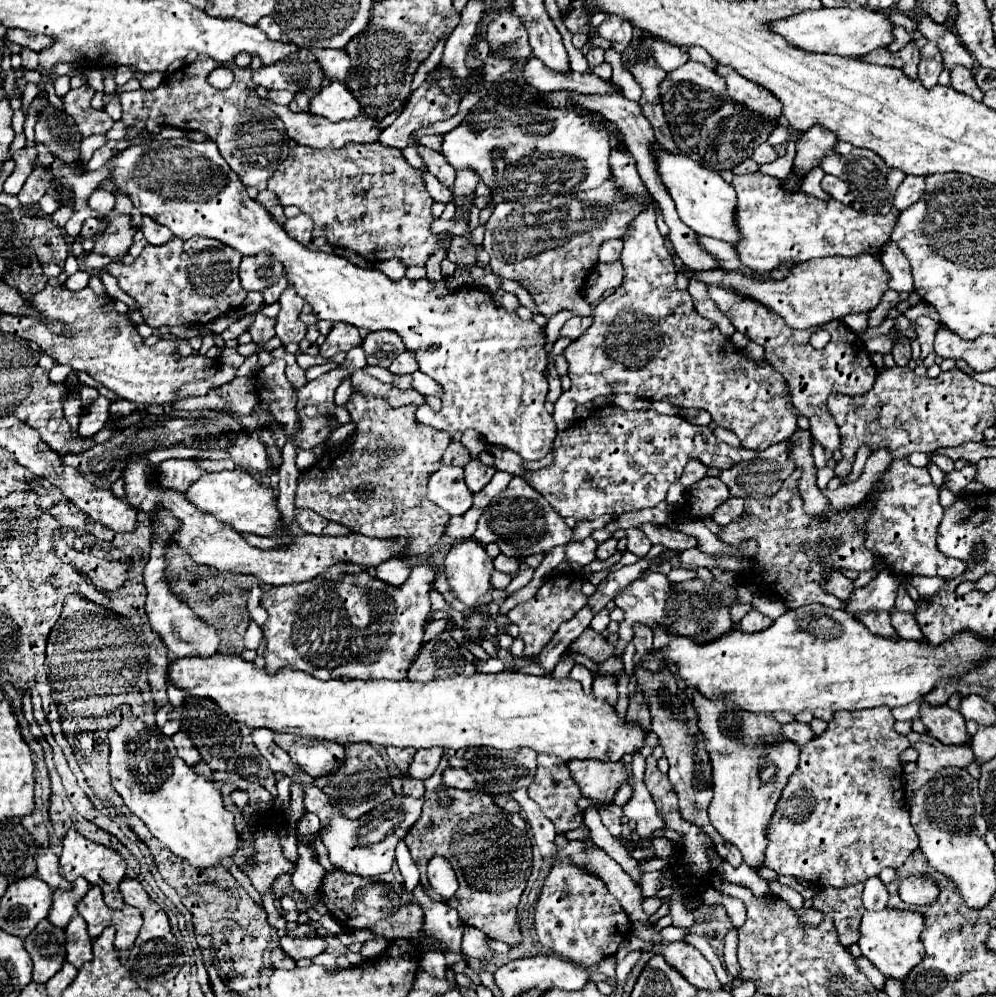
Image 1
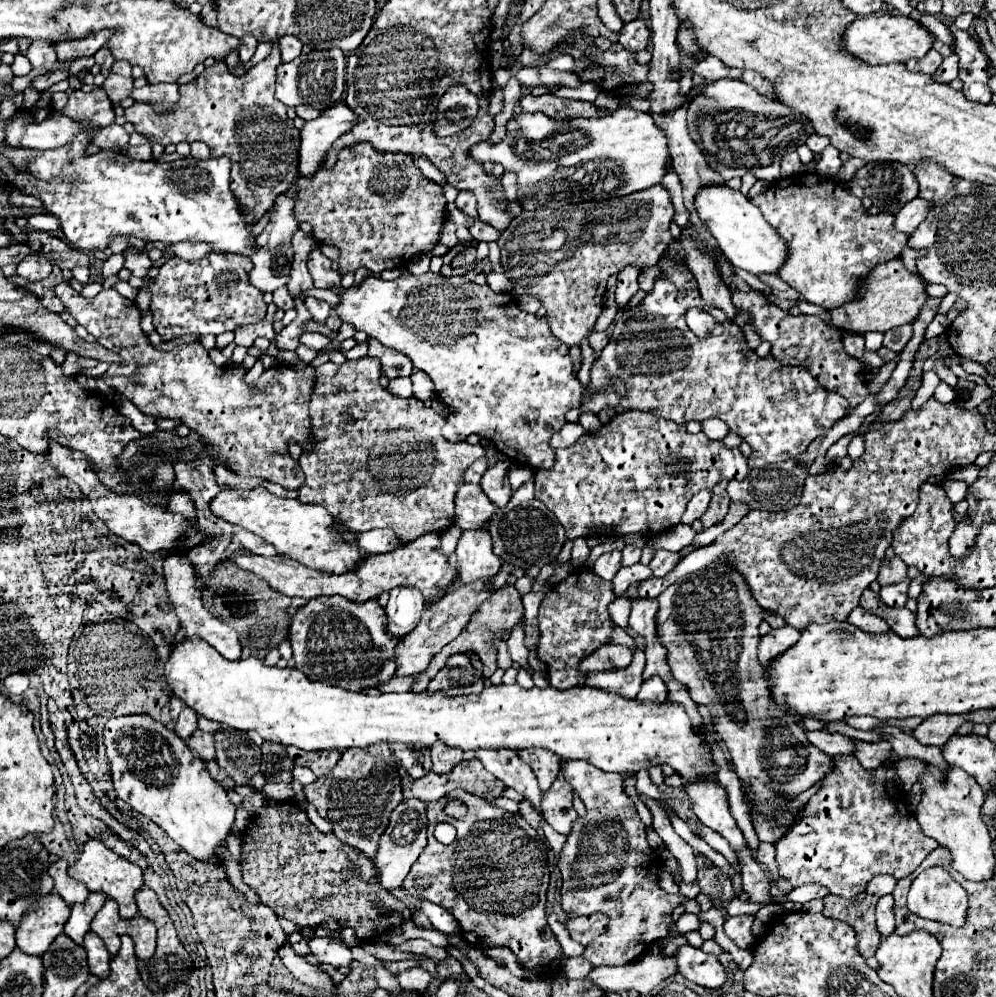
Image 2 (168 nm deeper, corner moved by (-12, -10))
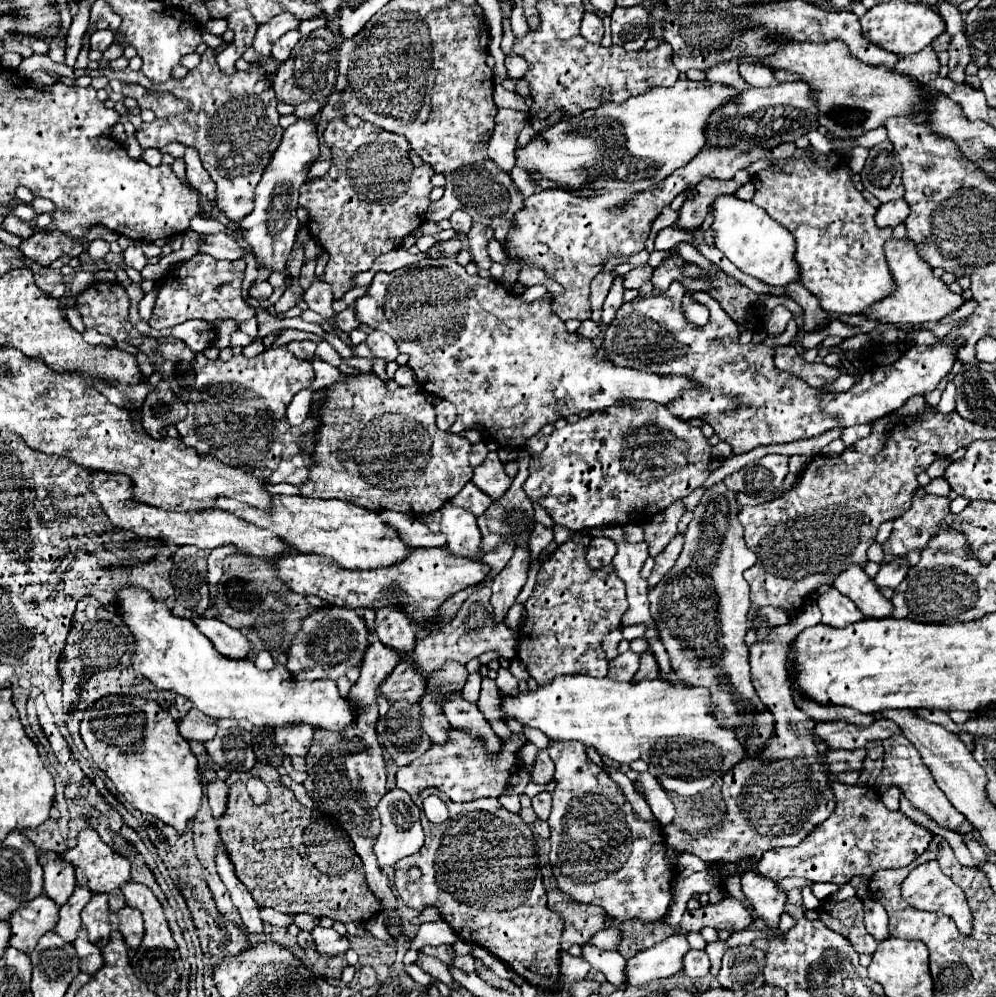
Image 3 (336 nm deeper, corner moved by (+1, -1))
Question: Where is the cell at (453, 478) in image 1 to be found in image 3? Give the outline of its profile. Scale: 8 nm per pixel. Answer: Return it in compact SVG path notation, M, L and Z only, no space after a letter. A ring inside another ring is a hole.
M468 483L452 501L454 501L458 507L474 513L476 517L482 515L482 513L490 507L490 503L492 503L492 499L490 499L484 491L480 491L476 485L472 485L472 483Z

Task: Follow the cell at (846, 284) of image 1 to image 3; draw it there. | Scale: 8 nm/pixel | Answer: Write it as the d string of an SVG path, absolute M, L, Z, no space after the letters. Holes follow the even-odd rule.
M904 237L904 239L886 241L886 259L894 273L896 285L898 285L896 295L886 297L886 301L880 301L874 309L870 309L870 313L866 313L866 317L876 319L880 323L918 323L922 325L928 321L940 321L964 305L966 299L962 295L952 293L944 281L934 277L932 267L926 261L922 261L922 257L918 257L918 249L912 239Z

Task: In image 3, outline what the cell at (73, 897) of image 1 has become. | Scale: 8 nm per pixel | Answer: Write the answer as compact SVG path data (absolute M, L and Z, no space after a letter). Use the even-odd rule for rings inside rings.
M76 887L74 893L70 895L70 899L66 901L66 905L60 907L60 921L56 925L56 933L64 939L74 943L74 939L78 937L78 931L82 927L80 921L80 911L86 907L86 903L92 899L90 889L86 887Z

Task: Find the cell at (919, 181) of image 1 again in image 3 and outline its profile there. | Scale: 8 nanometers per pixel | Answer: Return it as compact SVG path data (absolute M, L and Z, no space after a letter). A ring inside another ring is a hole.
M904 199L882 203L876 213L876 225L878 227L896 227L908 217L908 205Z

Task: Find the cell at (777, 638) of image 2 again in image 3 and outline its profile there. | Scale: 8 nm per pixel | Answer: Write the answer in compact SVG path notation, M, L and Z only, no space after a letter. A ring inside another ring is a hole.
M812 597L802 609L798 621L776 627L774 633L770 633L770 641L760 641L750 647L752 685L766 709L774 715L774 733L764 743L760 755L746 757L722 777L722 799L726 801L726 819L722 823L696 835L686 833L674 823L664 827L666 843L676 853L692 853L710 865L740 863L756 851L800 845L822 821L832 815L836 799L828 781L828 761L824 763L822 759L830 747L814 735L816 721L794 705L790 679L784 667L786 645L790 639L796 639L796 635L804 629L818 625L820 617L822 613Z

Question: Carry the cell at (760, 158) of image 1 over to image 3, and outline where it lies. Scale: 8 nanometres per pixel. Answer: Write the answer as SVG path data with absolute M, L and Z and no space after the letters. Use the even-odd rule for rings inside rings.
M782 143L782 145L778 145L778 147L772 149L772 155L776 159L790 159L794 155L794 151L796 151L794 143Z

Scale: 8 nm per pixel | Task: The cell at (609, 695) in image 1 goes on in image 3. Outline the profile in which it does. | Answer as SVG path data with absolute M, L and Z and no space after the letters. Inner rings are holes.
M632 651L618 655L616 659L610 661L608 677L614 681L632 681L634 673L638 671L638 659L640 659L640 655L632 653Z

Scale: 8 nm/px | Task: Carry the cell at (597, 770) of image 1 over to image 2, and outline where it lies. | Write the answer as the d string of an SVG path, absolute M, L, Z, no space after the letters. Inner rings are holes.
M567 760L565 780L573 786L573 790L583 800L587 814L575 820L571 834L567 836L567 844L559 854L559 870L563 876L561 906L569 918L603 912L609 918L609 924L601 936L597 936L591 944L585 946L585 952L581 956L587 958L593 966L623 966L635 960L639 954L643 954L643 950L649 944L669 934L663 922L663 914L673 912L679 906L681 896L667 894L659 888L657 874L659 874L661 858L649 848L645 840L645 826L637 814L633 800L625 794L623 774L609 774L609 772L597 770L587 762Z

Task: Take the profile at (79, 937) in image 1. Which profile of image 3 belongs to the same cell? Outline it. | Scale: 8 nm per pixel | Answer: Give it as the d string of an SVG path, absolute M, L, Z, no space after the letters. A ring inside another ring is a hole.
M80 929L80 935L78 935L78 939L74 941L74 947L76 947L78 957L80 957L80 971L82 971L82 973L94 975L94 973L104 965L102 951L100 951L100 947L96 947L94 943L88 941L86 929Z

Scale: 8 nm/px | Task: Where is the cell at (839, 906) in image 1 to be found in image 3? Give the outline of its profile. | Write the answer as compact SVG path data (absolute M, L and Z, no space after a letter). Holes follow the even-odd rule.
M852 897L842 903L832 903L824 899L818 909L818 915L828 929L834 929L836 933L844 935L854 945L856 953L872 955L876 951L878 943L874 941L874 937L870 937L870 933L866 933L862 901L858 897Z

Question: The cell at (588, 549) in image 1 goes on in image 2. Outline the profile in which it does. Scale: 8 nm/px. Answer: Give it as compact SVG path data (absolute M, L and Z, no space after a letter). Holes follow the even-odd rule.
M605 552L595 564L593 564L593 572L597 576L601 576L603 580L613 580L613 576L617 574L617 570L621 568L621 552Z

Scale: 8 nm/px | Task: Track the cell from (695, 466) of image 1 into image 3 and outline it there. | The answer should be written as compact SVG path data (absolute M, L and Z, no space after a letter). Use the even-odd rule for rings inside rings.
M676 501L674 505L670 505L670 509L664 509L662 513L650 517L650 521L646 521L644 531L646 531L646 543L648 543L648 553L650 557L660 555L666 545L672 541L672 537L678 533L676 523L680 521L680 517L684 515L684 505L682 501Z

